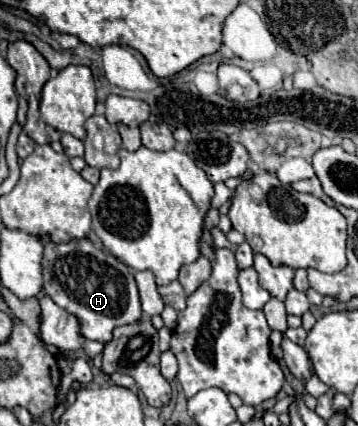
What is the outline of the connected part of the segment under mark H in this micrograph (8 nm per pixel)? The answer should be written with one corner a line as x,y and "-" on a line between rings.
87,237
67,243
43,243
43,291
77,317
81,335
91,341
107,343
115,327
141,319
139,293
131,271
105,249
97,249

